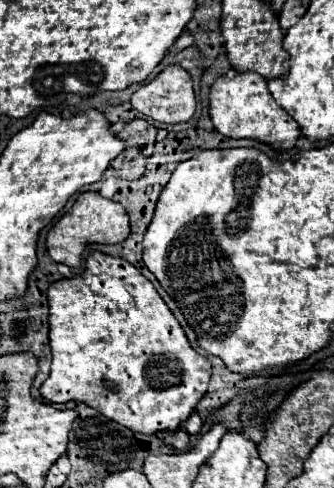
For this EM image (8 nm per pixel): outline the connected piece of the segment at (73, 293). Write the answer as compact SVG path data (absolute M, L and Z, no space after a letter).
M94 250L86 258L86 268L80 276L50 284L48 310L52 366L50 376L40 386L44 400L58 404L78 400L134 432L158 434L162 430L176 430L208 390L212 364L190 346L182 326L152 282L130 262Z

